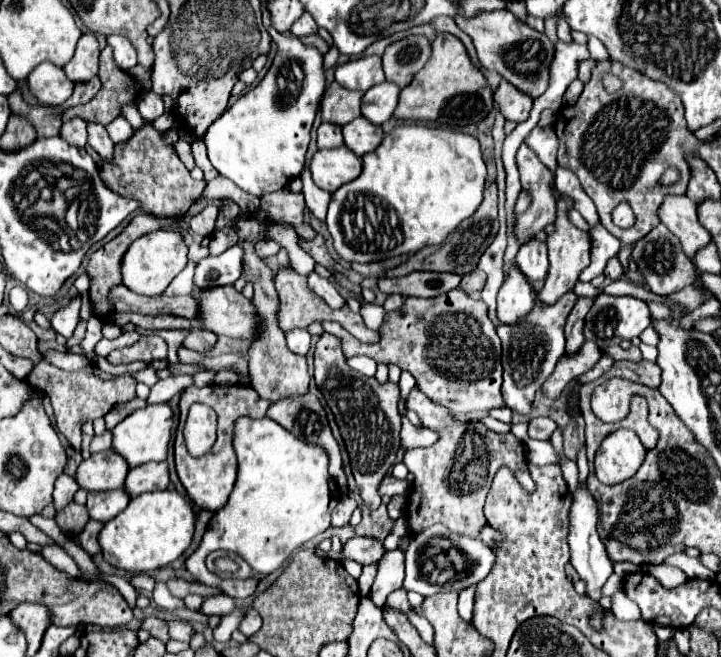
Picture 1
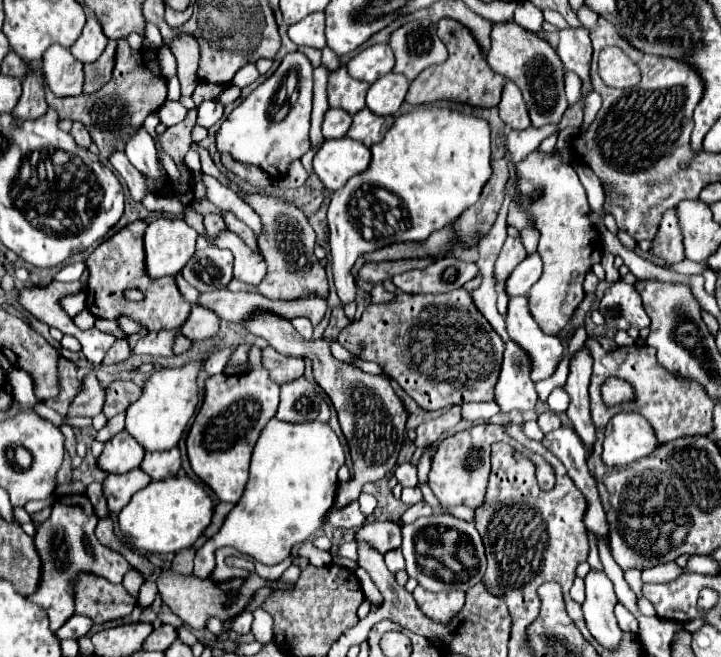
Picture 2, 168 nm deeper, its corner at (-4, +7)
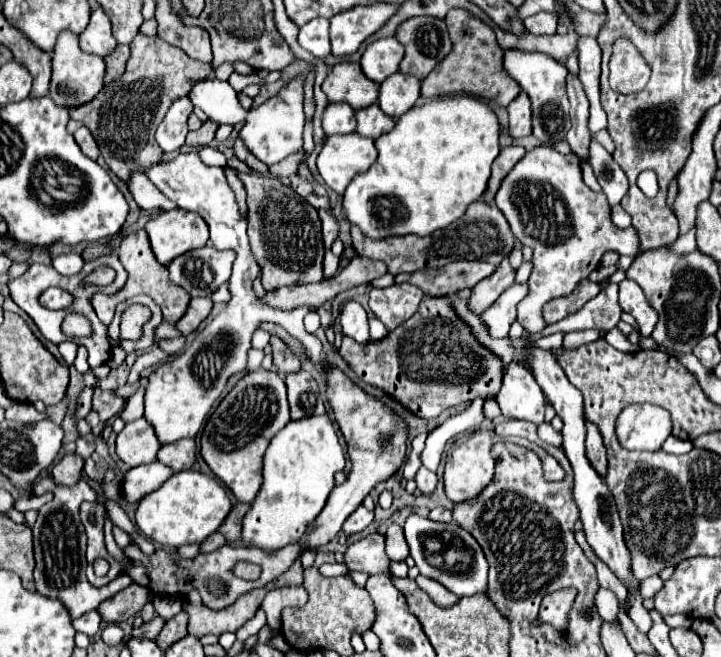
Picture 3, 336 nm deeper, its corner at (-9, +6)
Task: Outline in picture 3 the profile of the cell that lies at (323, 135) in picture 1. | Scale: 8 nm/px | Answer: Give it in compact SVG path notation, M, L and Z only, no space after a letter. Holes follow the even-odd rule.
M329 103L323 111L323 131L327 137L335 133L353 133L355 111L347 103Z

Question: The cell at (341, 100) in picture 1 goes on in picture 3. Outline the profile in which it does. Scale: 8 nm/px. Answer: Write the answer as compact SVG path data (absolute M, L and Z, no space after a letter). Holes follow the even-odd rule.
M341 61L325 77L323 93L327 95L329 103L345 101L357 111L357 109L363 109L377 101L379 83L367 79L363 75L359 63Z

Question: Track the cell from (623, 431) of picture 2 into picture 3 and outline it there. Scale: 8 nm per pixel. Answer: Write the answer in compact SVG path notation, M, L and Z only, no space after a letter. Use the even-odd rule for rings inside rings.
M651 403L629 405L617 419L617 437L625 449L659 451L671 435L671 417L667 409Z

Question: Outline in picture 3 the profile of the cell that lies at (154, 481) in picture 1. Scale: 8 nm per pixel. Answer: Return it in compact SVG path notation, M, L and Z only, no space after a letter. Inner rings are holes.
M183 439L175 441L171 445L163 445L157 453L157 459L165 465L169 465L173 471L183 471L185 467L191 469L195 463L195 439ZM187 457L187 459L185 459ZM187 463L187 465L185 465Z

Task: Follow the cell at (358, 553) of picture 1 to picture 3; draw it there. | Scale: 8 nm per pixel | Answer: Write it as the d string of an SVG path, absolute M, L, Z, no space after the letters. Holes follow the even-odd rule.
M391 525L385 533L385 543L387 543L387 555L393 561L405 561L409 557L407 541L403 537L403 527Z

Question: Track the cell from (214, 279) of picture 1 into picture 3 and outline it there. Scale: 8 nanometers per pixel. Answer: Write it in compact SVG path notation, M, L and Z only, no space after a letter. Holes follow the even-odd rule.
M205 245L201 249L193 249L193 251L187 251L179 257L175 257L171 261L171 265L167 265L169 279L171 279L171 283L183 287L191 297L203 297L203 295L209 297L213 291L217 291L231 277L233 259L235 259L233 251L219 251L211 245Z

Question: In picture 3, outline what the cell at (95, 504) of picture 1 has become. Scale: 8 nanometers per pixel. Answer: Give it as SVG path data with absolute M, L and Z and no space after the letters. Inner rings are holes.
M153 461L147 465L133 467L125 475L123 497L129 503L137 503L141 497L159 489L171 475L173 475L173 469L167 469L167 465L163 465L161 461Z

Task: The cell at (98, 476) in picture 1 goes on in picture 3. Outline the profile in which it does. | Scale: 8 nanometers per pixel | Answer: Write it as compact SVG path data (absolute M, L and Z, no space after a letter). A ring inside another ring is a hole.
M145 417L127 423L117 435L117 455L129 467L155 461L159 449L159 439L155 437L155 431L145 421Z

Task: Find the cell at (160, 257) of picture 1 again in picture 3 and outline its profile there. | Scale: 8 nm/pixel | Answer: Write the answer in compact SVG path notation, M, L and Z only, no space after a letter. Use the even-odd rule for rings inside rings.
M185 209L159 213L147 221L145 231L161 265L167 265L173 257L179 257L189 249L199 249L209 241L209 229L203 217Z

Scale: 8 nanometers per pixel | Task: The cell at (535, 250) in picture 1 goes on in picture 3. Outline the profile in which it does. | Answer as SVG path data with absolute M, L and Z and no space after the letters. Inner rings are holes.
M515 283L499 297L499 301L495 301L495 305L491 305L487 311L481 313L481 321L487 327L491 337L495 337L495 339L507 337L511 323L517 319L515 307L525 295L527 295L527 285Z

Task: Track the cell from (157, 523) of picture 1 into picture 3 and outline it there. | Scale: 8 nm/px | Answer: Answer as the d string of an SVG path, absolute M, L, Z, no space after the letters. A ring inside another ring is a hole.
M187 469L173 473L157 491L143 497L139 501L135 519L137 519L137 529L147 539L153 539L155 543L167 547L181 547L187 543L205 541L225 521L231 507L233 503L227 495L227 489L217 479Z

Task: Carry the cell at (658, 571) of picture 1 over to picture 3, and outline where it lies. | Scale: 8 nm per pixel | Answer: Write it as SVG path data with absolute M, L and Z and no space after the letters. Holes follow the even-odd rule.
M657 575L645 579L645 581L641 583L641 595L643 595L643 599L653 599L655 593L657 593L661 587L663 587L663 581L661 581Z

